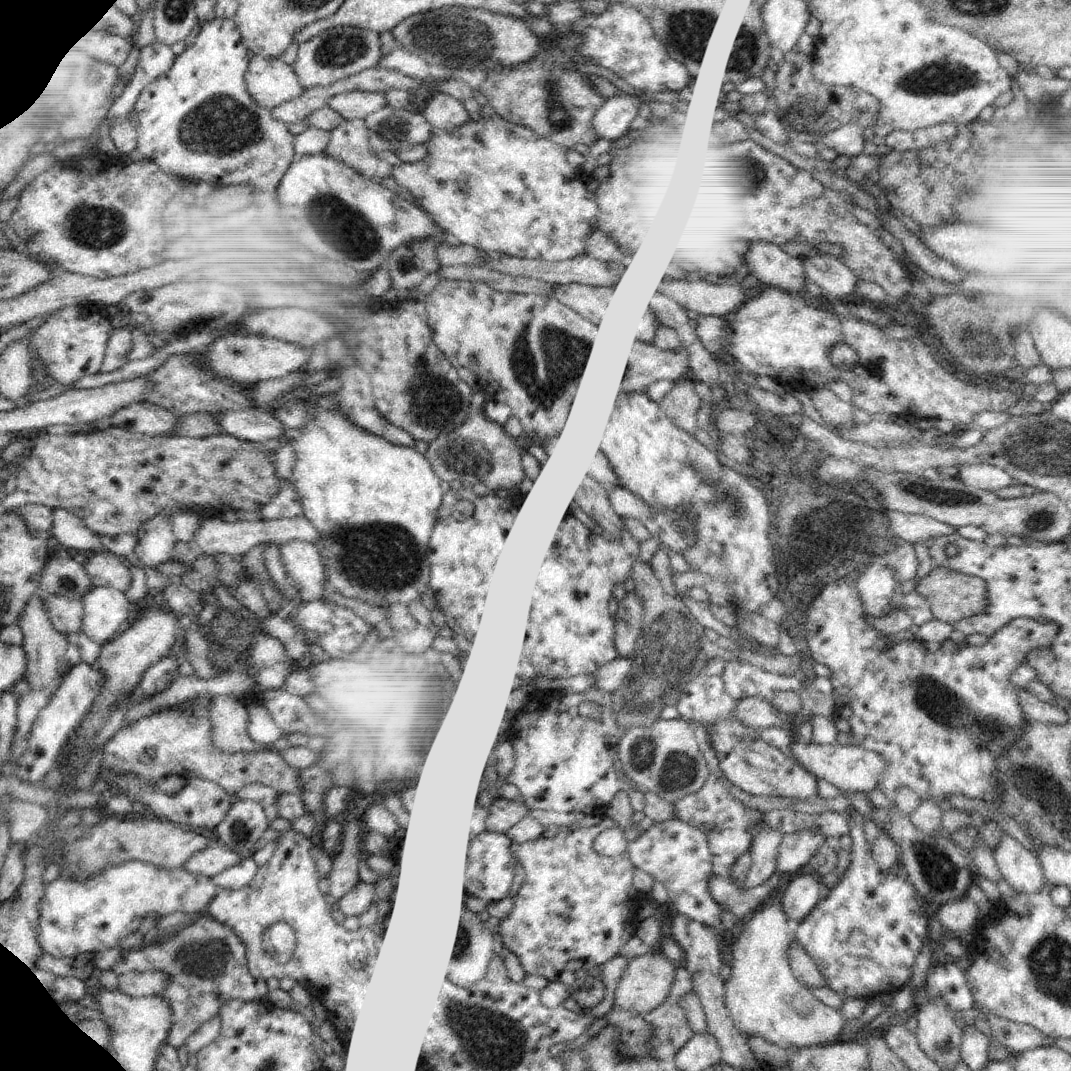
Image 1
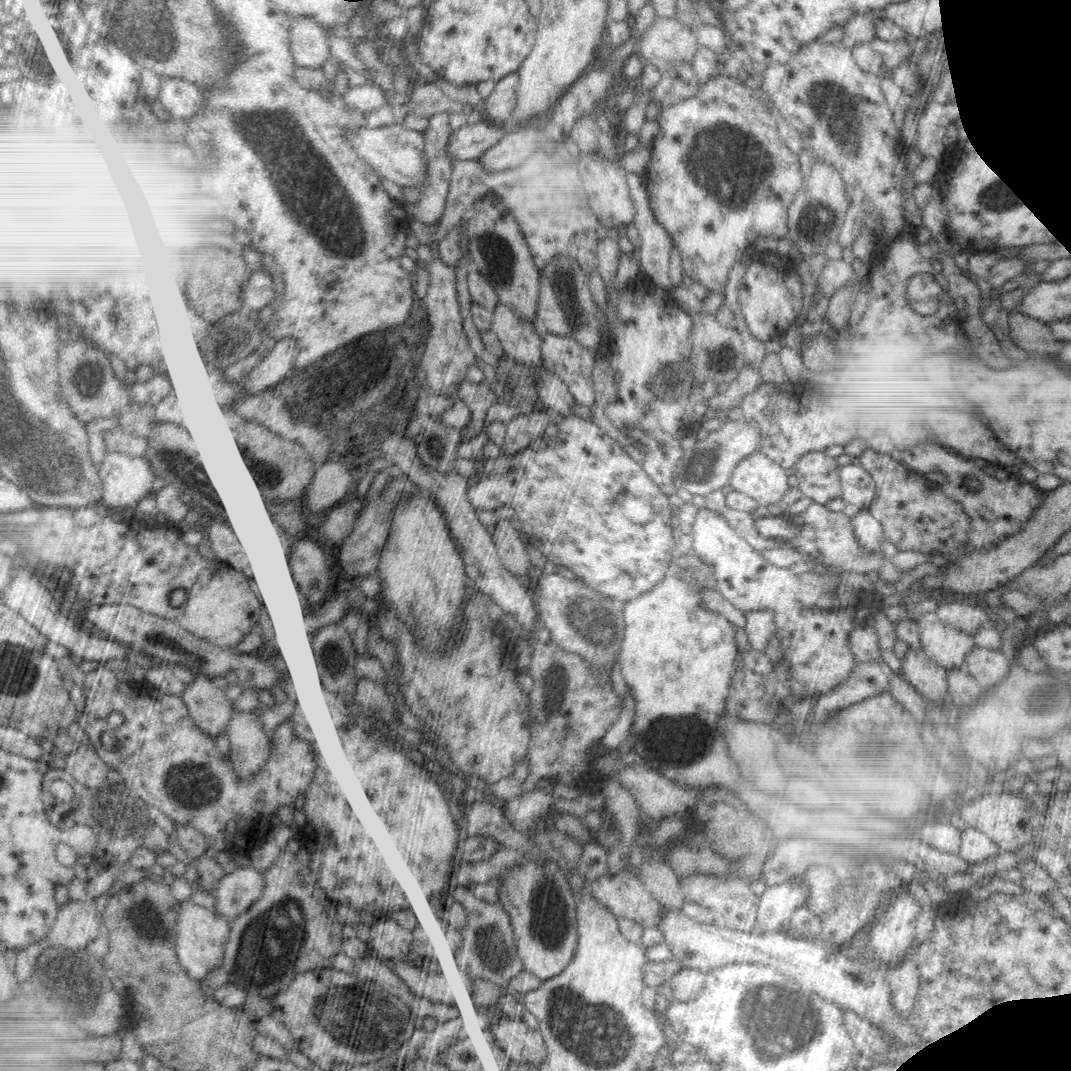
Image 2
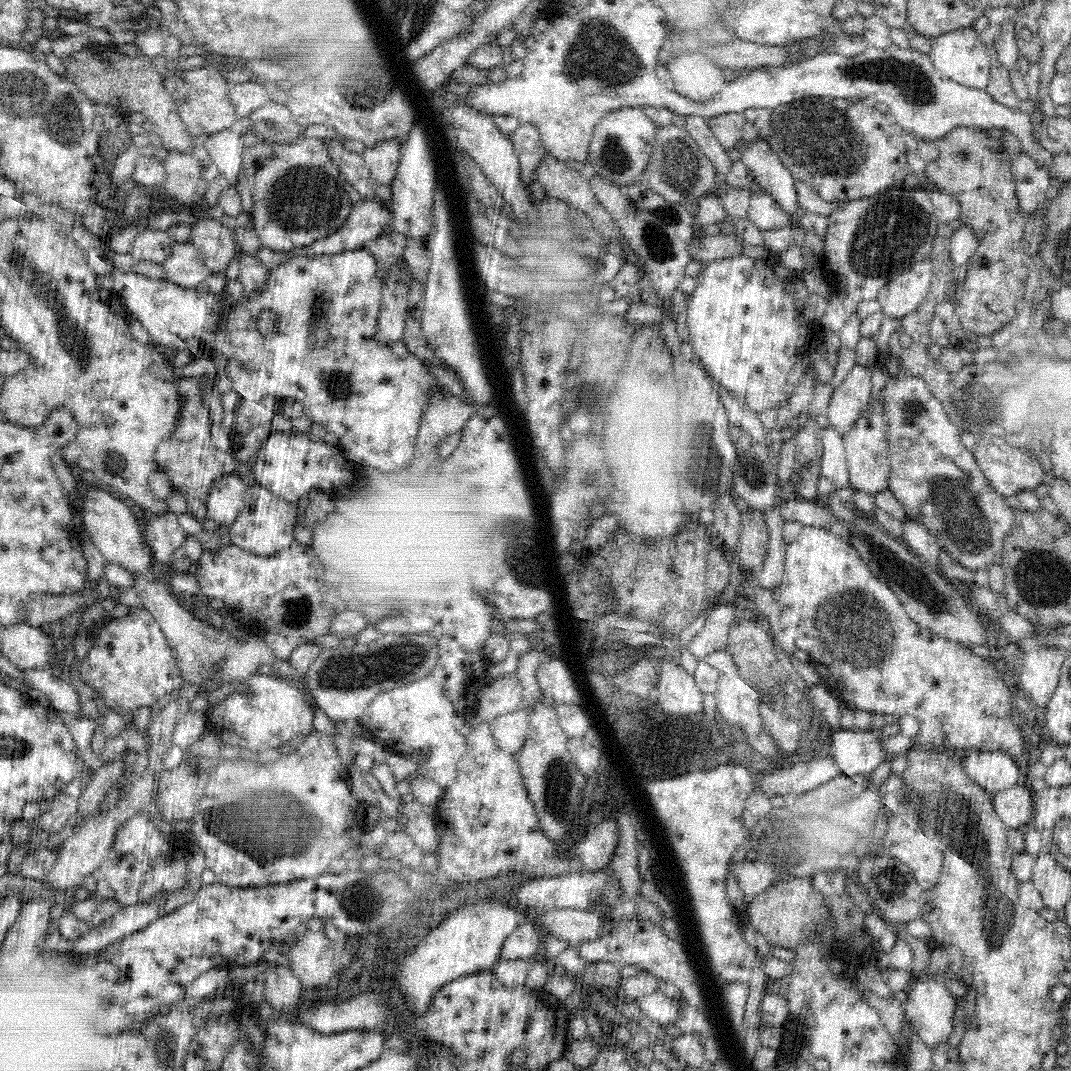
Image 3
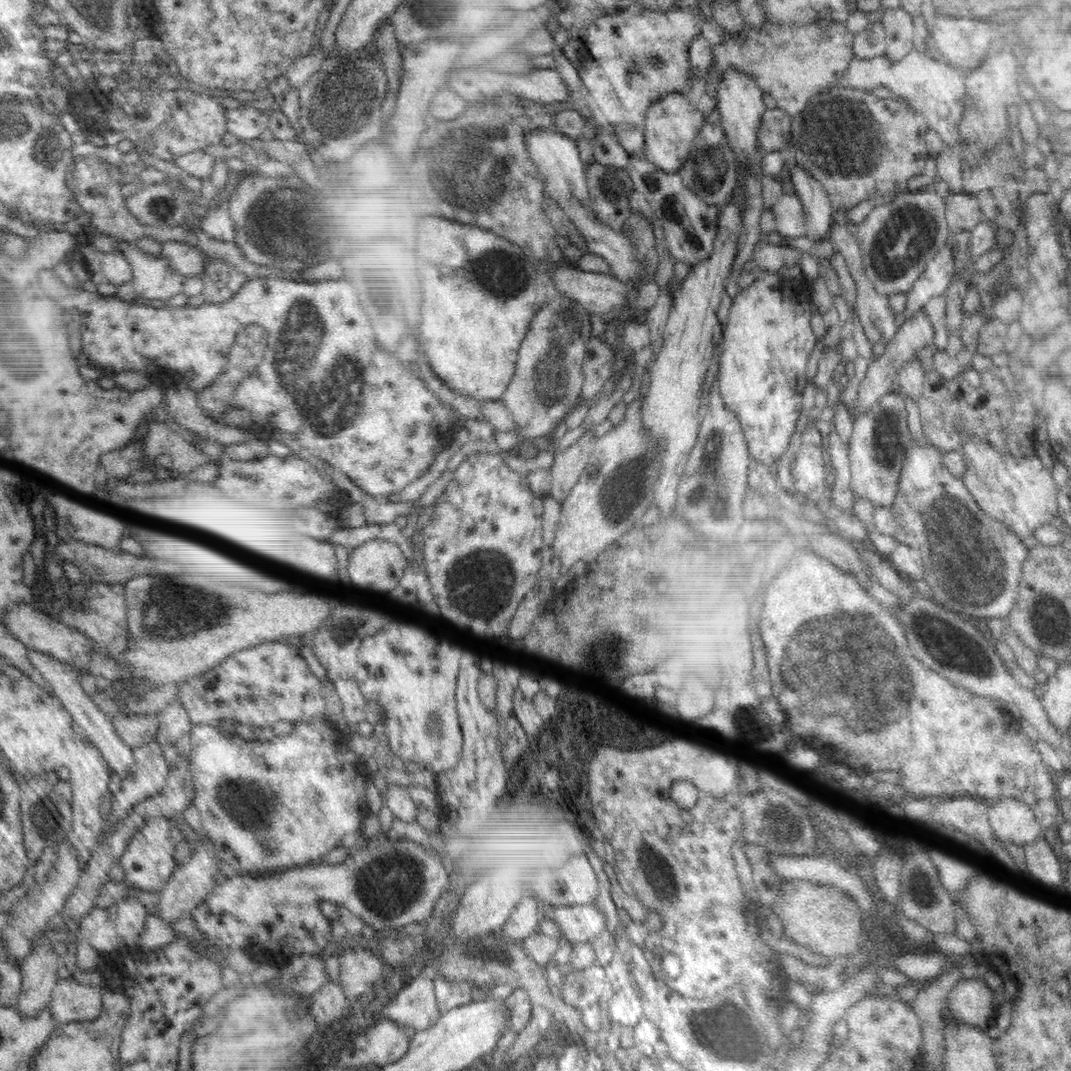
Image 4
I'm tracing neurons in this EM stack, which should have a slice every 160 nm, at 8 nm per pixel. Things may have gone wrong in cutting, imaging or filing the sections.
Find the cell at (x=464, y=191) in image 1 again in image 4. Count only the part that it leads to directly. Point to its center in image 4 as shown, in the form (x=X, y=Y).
(x=764, y=350)

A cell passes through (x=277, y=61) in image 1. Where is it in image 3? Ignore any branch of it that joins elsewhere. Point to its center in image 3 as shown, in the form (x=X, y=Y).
(x=695, y=75)

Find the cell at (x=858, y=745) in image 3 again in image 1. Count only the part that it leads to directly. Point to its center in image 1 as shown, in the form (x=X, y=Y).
(x=988, y=477)

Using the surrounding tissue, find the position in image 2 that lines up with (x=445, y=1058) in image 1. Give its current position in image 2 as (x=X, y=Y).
(x=889, y=146)

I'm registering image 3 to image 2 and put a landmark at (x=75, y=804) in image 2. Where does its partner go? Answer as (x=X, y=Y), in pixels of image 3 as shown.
(x=1015, y=428)

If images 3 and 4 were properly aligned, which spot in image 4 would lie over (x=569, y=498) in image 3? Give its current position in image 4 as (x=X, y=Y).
(x=589, y=510)

